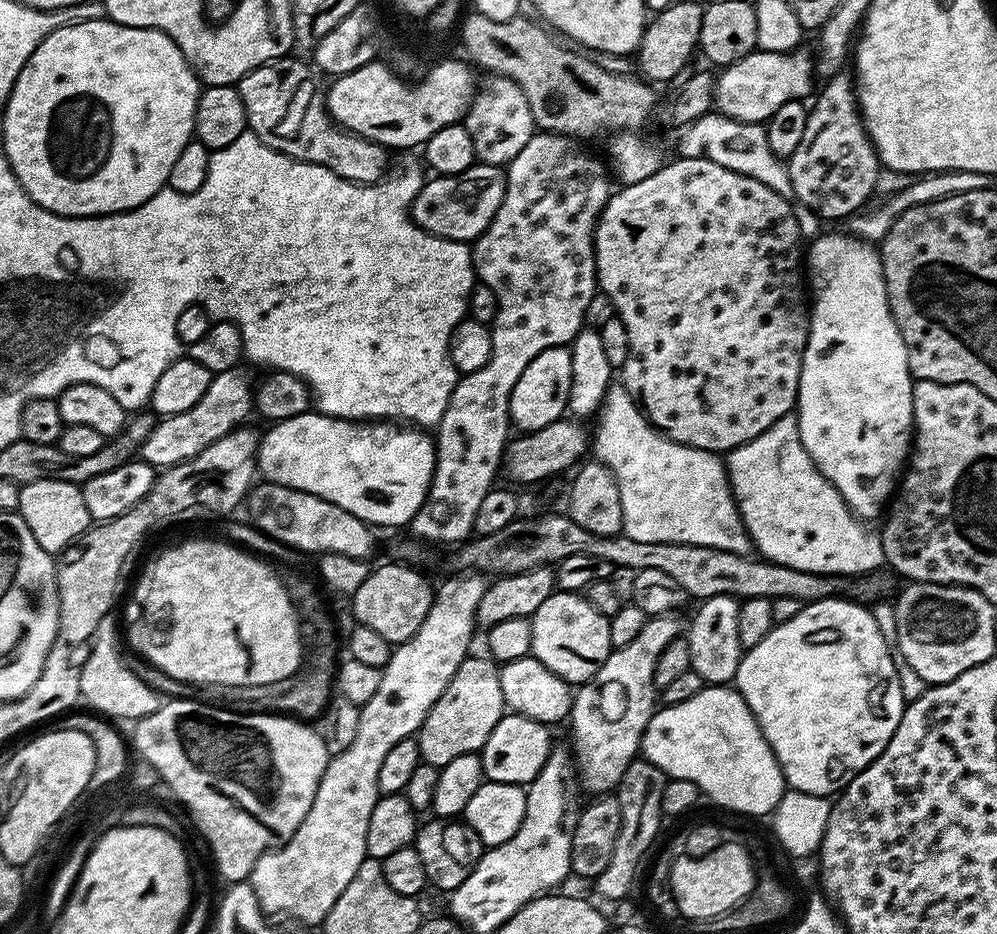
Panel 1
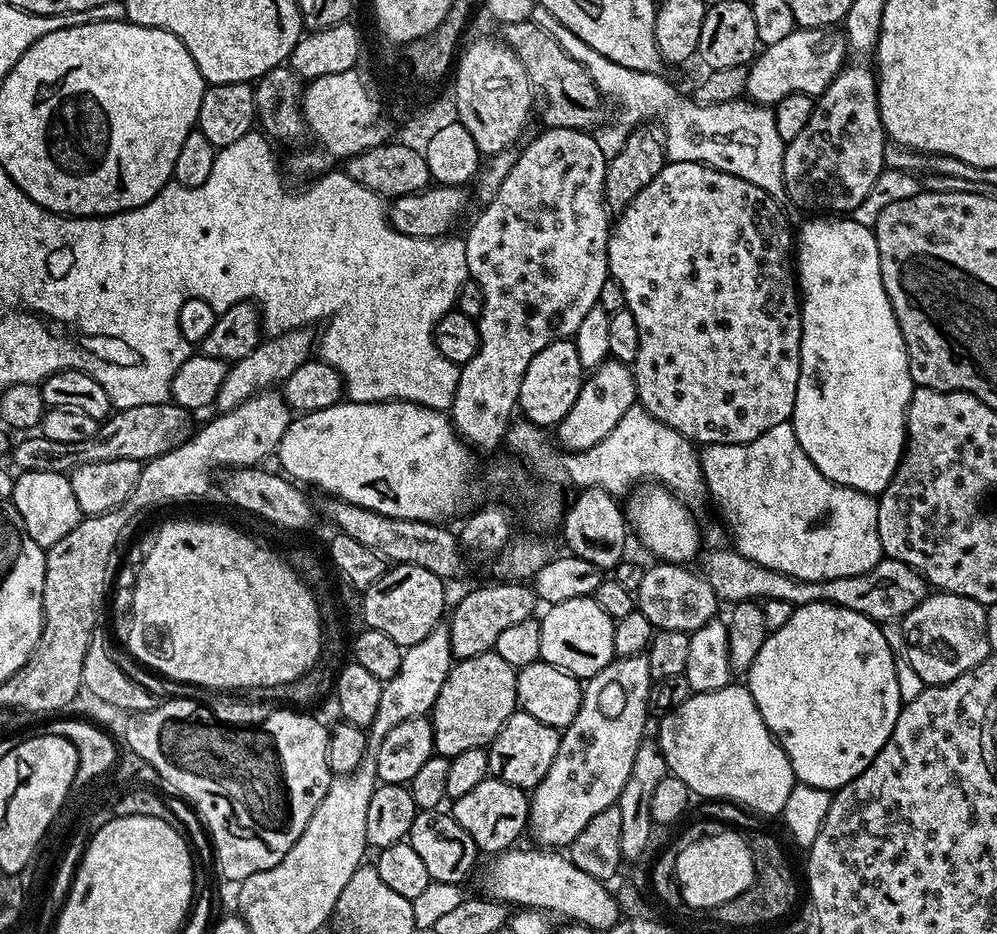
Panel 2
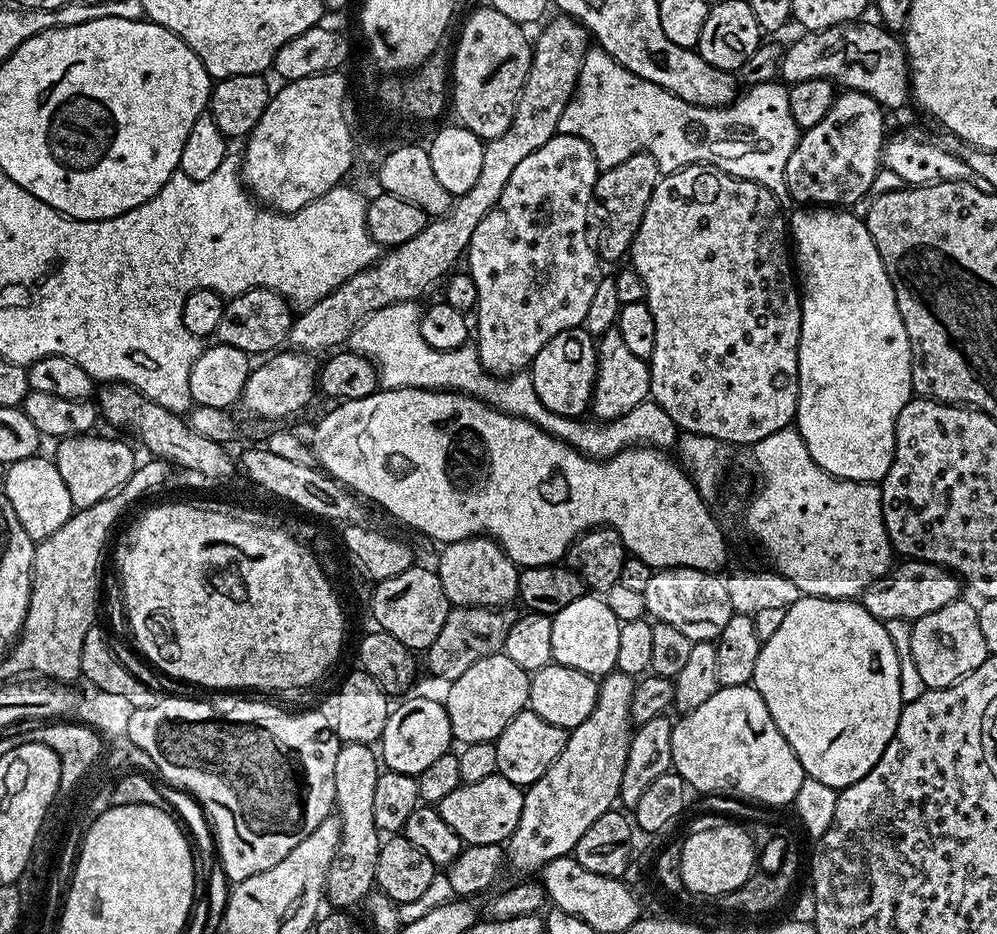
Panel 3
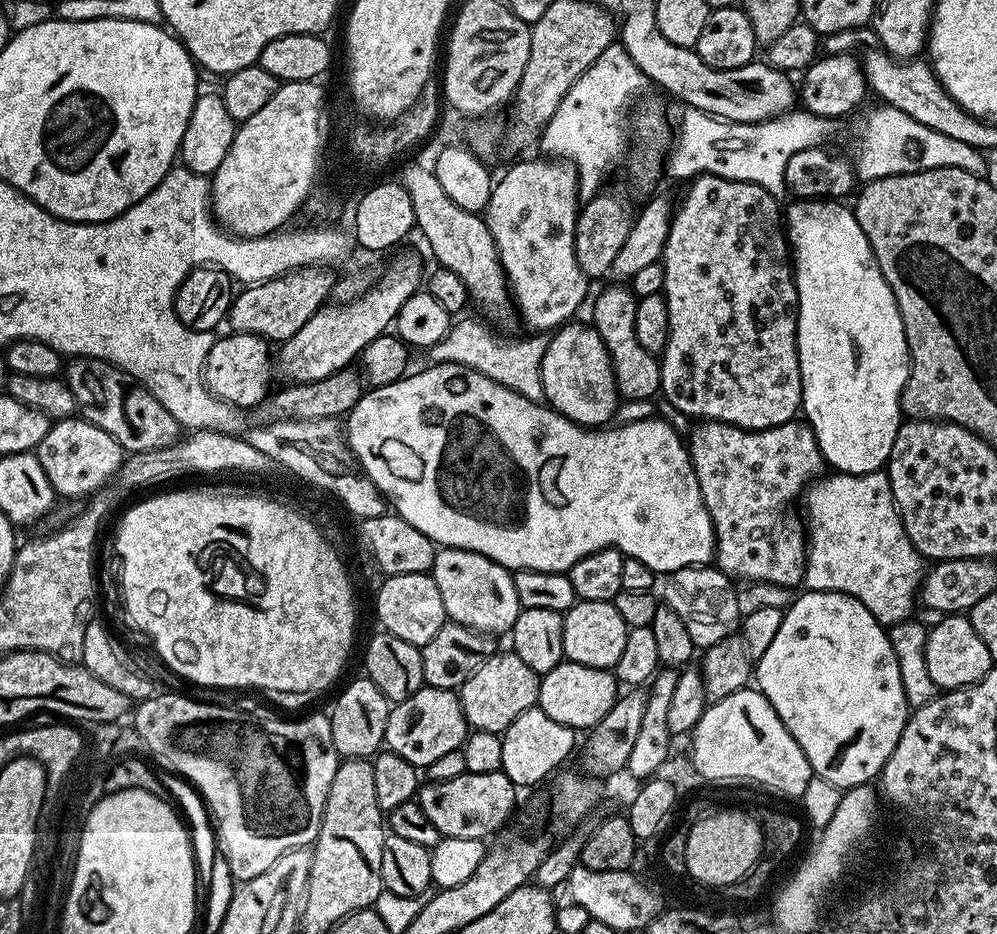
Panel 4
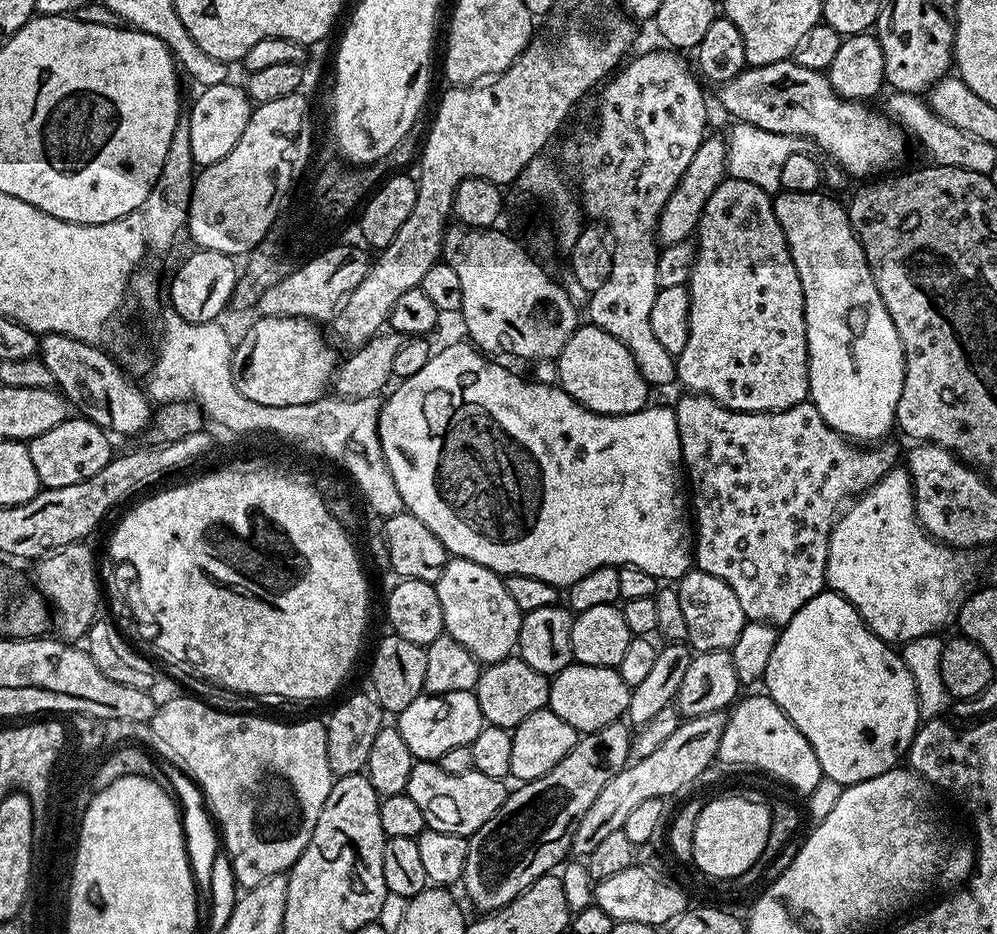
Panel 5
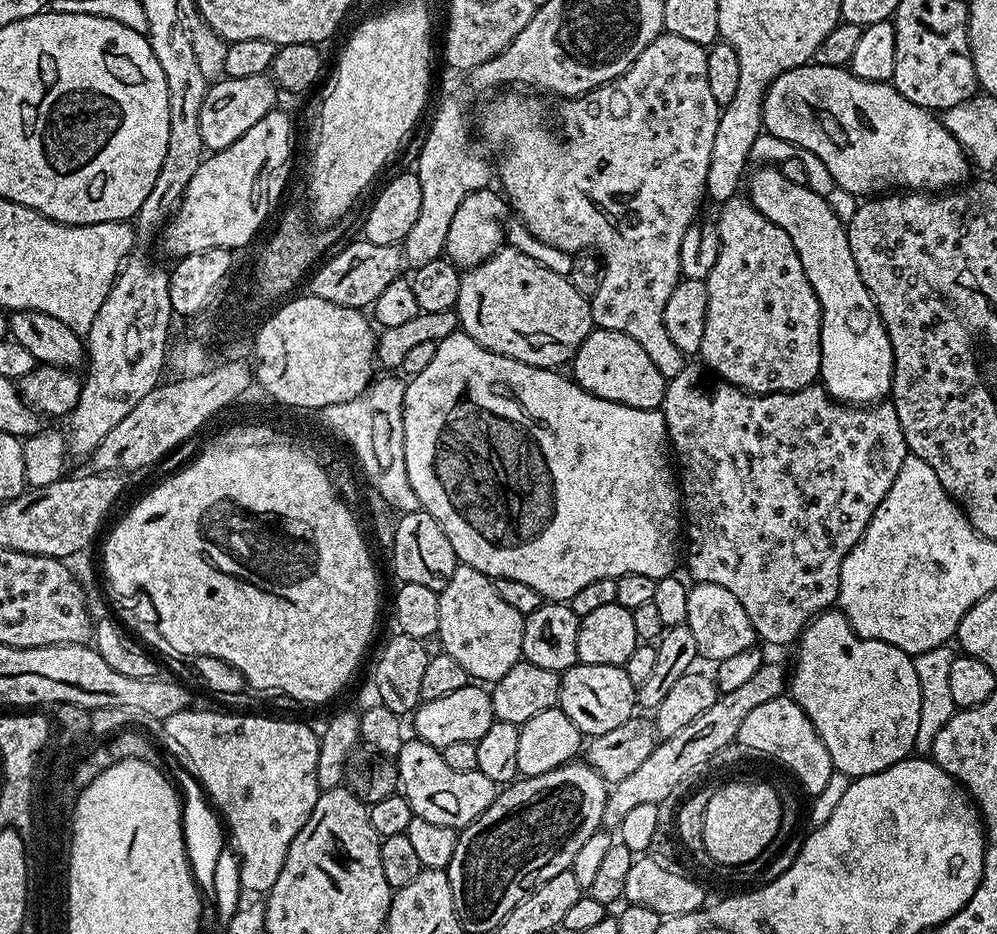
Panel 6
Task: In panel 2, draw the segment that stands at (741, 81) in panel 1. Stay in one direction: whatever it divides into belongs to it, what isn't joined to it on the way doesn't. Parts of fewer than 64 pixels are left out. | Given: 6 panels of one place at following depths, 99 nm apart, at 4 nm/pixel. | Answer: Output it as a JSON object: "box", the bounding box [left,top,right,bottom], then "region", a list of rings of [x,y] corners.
{"box":[746,26,849,106],"region":[[[797,26],[786,38],[767,45],[748,68],[746,96],[749,101],[774,106],[786,94],[806,94],[817,98],[839,74],[849,59],[848,42],[839,27],[802,28]]]}

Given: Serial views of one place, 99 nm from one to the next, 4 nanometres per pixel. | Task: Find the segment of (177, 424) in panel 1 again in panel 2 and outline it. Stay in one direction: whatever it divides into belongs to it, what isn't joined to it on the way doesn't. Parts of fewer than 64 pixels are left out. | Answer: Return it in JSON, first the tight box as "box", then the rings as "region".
{"box":[215,327,317,412],"region":[[[311,327],[295,328],[277,336],[261,339],[259,346],[250,350],[246,358],[231,361],[226,378],[222,380],[222,386],[216,395],[215,411],[229,412],[234,410],[234,406],[246,402],[251,396],[283,385],[284,380],[290,378],[290,374],[294,374],[298,366],[302,366],[302,362],[313,359],[314,345],[317,340],[317,333]]]}

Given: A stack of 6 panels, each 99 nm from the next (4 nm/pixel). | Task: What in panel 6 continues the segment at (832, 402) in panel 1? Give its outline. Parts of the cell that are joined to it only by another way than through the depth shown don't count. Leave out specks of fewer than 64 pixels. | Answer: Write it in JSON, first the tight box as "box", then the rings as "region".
{"box":[747,166,892,406],"region":[[[760,166],[755,169],[757,172],[753,174],[752,181],[748,184],[747,199],[752,201],[752,207],[758,209],[763,216],[770,218],[770,222],[774,222],[778,226],[782,226],[782,230],[786,230],[786,234],[790,234],[790,238],[796,247],[798,258],[802,262],[802,270],[806,270],[806,278],[810,282],[810,286],[814,290],[814,294],[820,303],[820,345],[822,346],[822,358],[820,359],[819,383],[826,389],[828,395],[833,400],[839,400],[841,404],[849,406],[868,406],[873,402],[879,401],[881,398],[887,397],[892,391],[892,347],[890,346],[890,338],[888,332],[884,328],[882,318],[878,314],[876,304],[872,300],[872,295],[866,290],[866,286],[862,282],[862,278],[858,274],[858,266],[854,262],[854,254],[846,246],[842,246],[846,240],[846,224],[837,216],[836,211],[831,208],[825,197],[813,192],[811,187],[803,184],[795,184],[784,178],[779,167],[776,166]]]}

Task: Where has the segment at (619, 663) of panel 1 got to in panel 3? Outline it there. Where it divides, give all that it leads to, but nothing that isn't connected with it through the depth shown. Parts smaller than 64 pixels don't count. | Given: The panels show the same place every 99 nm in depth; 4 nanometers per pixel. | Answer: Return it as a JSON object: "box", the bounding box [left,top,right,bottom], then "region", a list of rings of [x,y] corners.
{"box":[506,670,636,874],"region":[[[615,670],[599,681],[598,698],[594,702],[590,718],[586,718],[582,726],[568,732],[568,741],[562,746],[562,754],[554,758],[550,770],[546,770],[538,782],[527,785],[522,802],[522,818],[518,818],[514,834],[506,841],[508,868],[510,866],[516,872],[528,872],[524,874],[536,874],[554,859],[573,855],[578,846],[578,838],[582,838],[582,834],[586,834],[589,826],[597,818],[602,818],[602,814],[613,811],[620,795],[622,774],[626,770],[626,754],[630,750],[634,731],[632,699],[635,689],[636,680],[633,677]]]}

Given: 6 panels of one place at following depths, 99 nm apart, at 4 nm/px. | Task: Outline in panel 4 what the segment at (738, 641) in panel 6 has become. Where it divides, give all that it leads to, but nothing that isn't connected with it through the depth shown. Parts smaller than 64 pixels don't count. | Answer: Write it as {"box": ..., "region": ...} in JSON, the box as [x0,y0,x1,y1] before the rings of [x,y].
{"box":[662,566,742,649],"region":[[[715,566],[683,568],[671,573],[667,580],[668,585],[664,588],[664,596],[662,592],[663,603],[670,610],[674,610],[678,618],[682,618],[697,649],[708,649],[722,638],[737,631],[742,620],[740,600],[736,597],[735,590],[732,589],[733,581],[719,568]]]}

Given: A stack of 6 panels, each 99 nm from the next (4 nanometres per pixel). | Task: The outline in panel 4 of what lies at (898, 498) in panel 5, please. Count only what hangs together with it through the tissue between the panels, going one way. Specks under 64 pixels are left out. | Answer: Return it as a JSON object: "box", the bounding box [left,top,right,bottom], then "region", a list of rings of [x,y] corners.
{"box":[802,470,926,626],"region":[[[881,470],[878,472],[867,472],[866,474],[862,474],[861,476],[849,476],[847,474],[832,474],[832,477],[829,478],[829,480],[824,480],[825,478],[820,478],[815,481],[807,489],[806,492],[806,501],[808,500],[808,520],[807,523],[810,525],[810,539],[807,541],[806,544],[806,559],[804,561],[804,578],[802,581],[803,587],[805,589],[814,591],[814,592],[841,592],[842,594],[846,594],[847,596],[853,596],[855,600],[858,602],[862,602],[862,606],[866,606],[866,610],[870,610],[870,614],[874,614],[874,618],[876,621],[878,621],[880,624],[883,624],[885,626],[891,626],[893,624],[897,624],[898,622],[902,622],[903,620],[909,619],[913,615],[912,612],[912,600],[914,604],[914,597],[919,593],[920,590],[920,582],[924,579],[924,574],[926,571],[926,560],[925,557],[920,555],[919,550],[914,547],[914,545],[910,542],[910,538],[906,534],[906,530],[902,526],[902,522],[900,521],[900,512],[896,508],[896,503],[894,502],[894,494],[890,490],[890,482],[888,481],[888,474],[887,471]]]}

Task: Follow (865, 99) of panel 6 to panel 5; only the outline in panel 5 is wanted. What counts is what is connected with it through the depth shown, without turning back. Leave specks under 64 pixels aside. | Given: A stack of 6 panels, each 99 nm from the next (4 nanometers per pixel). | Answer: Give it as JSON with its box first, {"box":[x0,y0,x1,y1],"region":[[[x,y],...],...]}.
{"box":[719,59,906,177],"region":[[[795,59],[779,60],[757,68],[748,66],[739,72],[732,81],[719,89],[720,100],[730,115],[737,121],[753,124],[762,130],[770,130],[774,134],[787,136],[805,136],[814,140],[823,155],[829,156],[829,161],[843,168],[849,177],[868,176],[871,172],[884,174],[888,167],[904,152],[906,133],[895,120],[887,115],[875,116],[863,103],[854,100],[841,100],[840,96],[830,86],[824,72],[806,70],[806,66],[798,66]]]}

